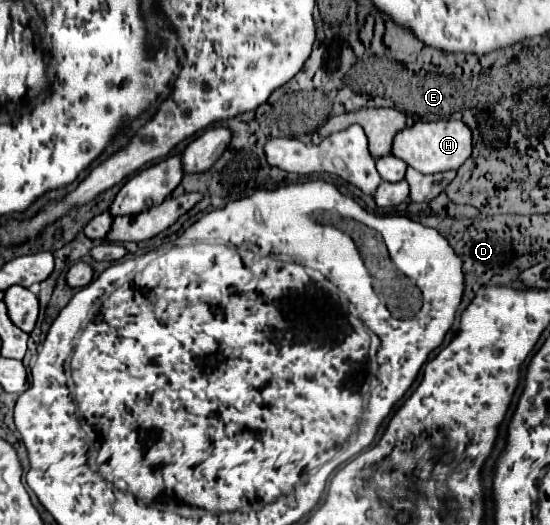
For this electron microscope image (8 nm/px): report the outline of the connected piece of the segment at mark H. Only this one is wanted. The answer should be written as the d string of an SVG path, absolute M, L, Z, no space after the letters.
M420 121L396 135L392 153L420 173L458 169L472 153L472 131L462 121Z

